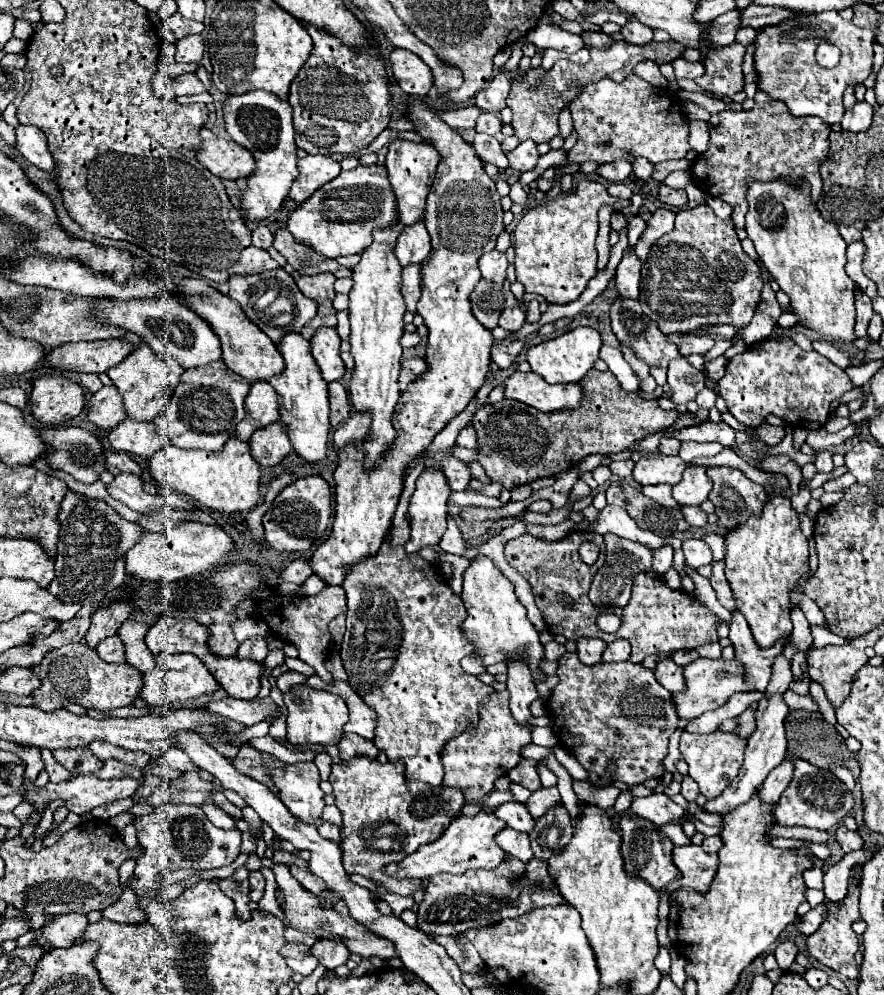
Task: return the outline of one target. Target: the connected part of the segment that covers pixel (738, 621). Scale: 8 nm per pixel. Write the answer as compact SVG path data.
M737 610L731 612L729 640L735 648L735 660L739 660L743 664L747 684L751 684L753 690L763 692L771 678L771 664L775 662L775 656L781 654L785 640L779 640L775 646L761 650L751 636L747 620Z

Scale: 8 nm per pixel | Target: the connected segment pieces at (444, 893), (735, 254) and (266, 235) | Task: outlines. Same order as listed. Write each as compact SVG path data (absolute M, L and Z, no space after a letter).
M509 858L505 864L499 864L493 870L467 870L461 876L451 874L435 874L431 876L425 898L419 904L417 912L417 928L429 936L433 934L461 934L469 928L483 928L505 918L519 918L533 908L563 904L565 900L557 890L541 888L541 886L517 886L511 878L523 874L523 862L517 858Z
M705 204L697 208L681 208L675 218L675 228L667 232L667 236L663 236L655 248L651 248L641 272L639 304L643 312L659 324L659 330L663 334L693 332L701 324L731 324L743 328L753 318L761 288L763 282L759 278L759 270L749 254L743 252L733 222L717 218Z
M259 224L255 230L253 230L253 244L257 246L257 248L269 248L271 244L273 244L273 234L269 232L269 228L267 226L263 226L263 224Z

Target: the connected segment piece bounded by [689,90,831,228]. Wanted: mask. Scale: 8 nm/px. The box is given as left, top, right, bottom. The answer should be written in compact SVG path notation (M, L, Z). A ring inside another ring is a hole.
M761 90L755 94L753 110L725 110L719 112L719 118L721 124L717 128L709 124L709 148L697 156L689 176L705 194L733 208L731 218L737 228L745 228L749 178L759 182L785 180L787 184L795 182L795 186L807 182L811 186L813 204L817 204L821 196L821 176L817 168L829 152L829 124L815 116L793 118L781 100L773 100Z

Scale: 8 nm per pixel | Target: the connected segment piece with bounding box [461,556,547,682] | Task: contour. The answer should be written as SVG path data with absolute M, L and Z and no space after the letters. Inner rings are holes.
M477 556L471 566L463 574L463 592L461 600L467 608L467 618L461 624L461 632L479 654L505 654L505 660L513 660L519 656L531 670L535 682L547 680L545 672L539 668L543 662L543 646L539 642L539 632L527 620L527 610L517 600L513 592L513 584L493 566L487 556Z

